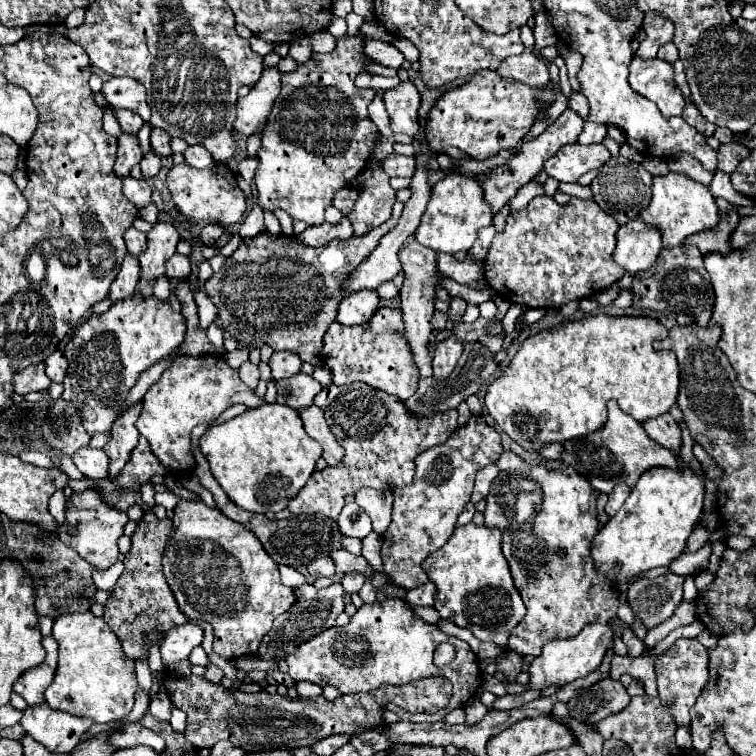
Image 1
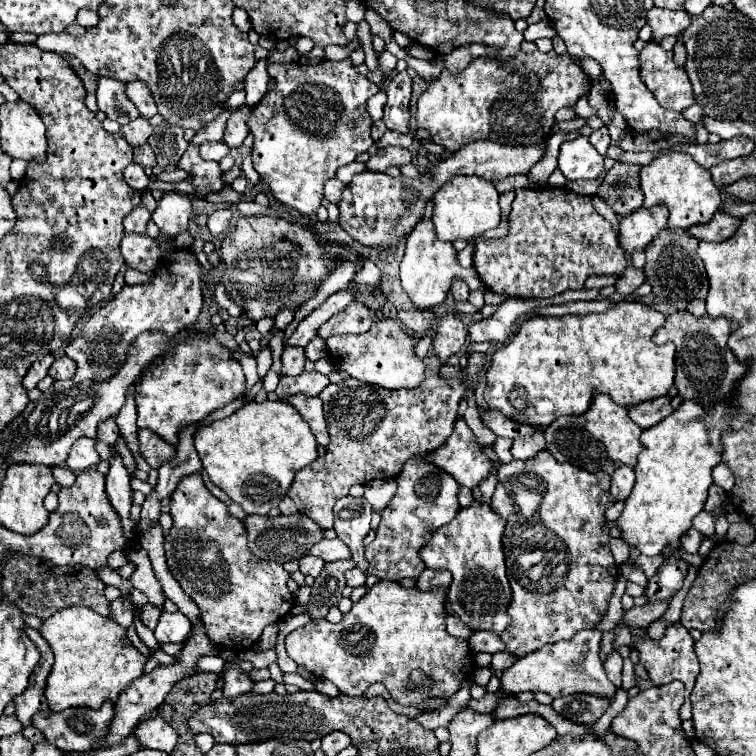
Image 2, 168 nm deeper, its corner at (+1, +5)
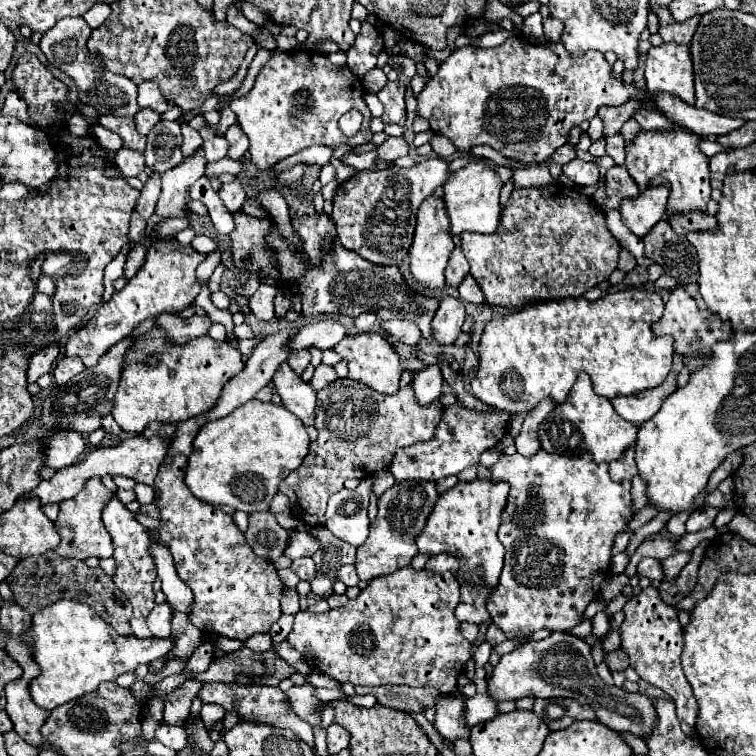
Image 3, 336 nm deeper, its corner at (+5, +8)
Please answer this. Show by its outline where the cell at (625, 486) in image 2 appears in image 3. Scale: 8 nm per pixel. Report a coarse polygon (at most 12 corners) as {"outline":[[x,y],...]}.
{"outline":[[634,449],[624,451],[624,457],[610,463],[614,481],[632,479],[638,475]]}

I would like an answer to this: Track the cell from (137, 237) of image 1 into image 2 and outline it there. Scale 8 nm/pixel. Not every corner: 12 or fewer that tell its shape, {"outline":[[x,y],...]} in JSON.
{"outline":[[144,206],[124,220],[126,232],[146,234],[150,212]]}

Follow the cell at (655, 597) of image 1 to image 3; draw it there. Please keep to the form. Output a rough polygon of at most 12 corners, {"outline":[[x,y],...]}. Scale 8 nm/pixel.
{"outline":[[678,551],[662,561],[664,579],[674,581],[692,553]]}

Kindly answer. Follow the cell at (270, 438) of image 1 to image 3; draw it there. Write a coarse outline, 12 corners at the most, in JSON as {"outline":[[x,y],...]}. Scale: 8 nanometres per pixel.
{"outline":[[248,401],[206,423],[184,483],[268,511],[308,455],[302,421]]}

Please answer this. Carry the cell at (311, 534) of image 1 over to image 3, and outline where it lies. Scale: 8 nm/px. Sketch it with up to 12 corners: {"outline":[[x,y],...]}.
{"outline":[[270,511],[250,513],[246,541],[258,557],[276,561],[290,533]]}

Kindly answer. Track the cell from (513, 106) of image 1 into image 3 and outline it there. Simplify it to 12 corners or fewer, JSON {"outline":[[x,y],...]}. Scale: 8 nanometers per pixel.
{"outline":[[510,37],[452,51],[418,115],[460,153],[530,165],[602,105],[700,137],[744,121],[626,85],[600,51]]}

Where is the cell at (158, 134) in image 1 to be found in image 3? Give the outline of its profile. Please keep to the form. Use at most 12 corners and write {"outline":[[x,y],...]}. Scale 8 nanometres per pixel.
{"outline":[[178,121],[148,133],[146,165],[166,173],[184,157]]}

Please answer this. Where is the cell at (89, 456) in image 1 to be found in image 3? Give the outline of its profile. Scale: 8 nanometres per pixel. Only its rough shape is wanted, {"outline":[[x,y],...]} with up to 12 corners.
{"outline":[[64,431],[48,437],[44,465],[74,465],[86,451],[80,433]]}

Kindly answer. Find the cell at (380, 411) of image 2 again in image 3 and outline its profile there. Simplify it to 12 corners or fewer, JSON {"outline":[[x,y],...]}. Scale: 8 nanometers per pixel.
{"outline":[[348,377],[318,391],[318,439],[280,481],[294,517],[324,525],[348,477],[432,439],[440,401]]}

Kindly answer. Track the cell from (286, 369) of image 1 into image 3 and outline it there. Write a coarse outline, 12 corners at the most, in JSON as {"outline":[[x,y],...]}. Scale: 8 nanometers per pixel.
{"outline":[[294,351],[288,365],[302,375],[310,363],[310,351]]}

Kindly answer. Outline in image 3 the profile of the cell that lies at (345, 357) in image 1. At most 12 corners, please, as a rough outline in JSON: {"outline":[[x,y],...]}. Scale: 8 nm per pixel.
{"outline":[[380,333],[344,337],[348,377],[394,395],[400,357]]}

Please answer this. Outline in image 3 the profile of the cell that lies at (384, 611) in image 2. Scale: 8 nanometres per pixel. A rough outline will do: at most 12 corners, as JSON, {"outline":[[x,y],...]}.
{"outline":[[408,565],[286,641],[340,683],[456,691],[454,573]]}

